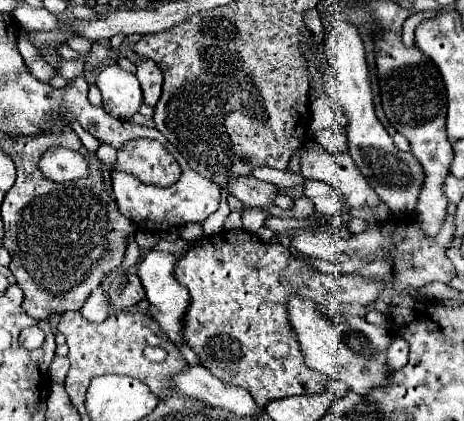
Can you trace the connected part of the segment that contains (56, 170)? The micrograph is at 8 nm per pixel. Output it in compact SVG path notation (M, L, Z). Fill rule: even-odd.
M56 147L52 151L46 151L40 159L40 167L48 179L62 183L72 181L88 175L88 163L80 153Z

